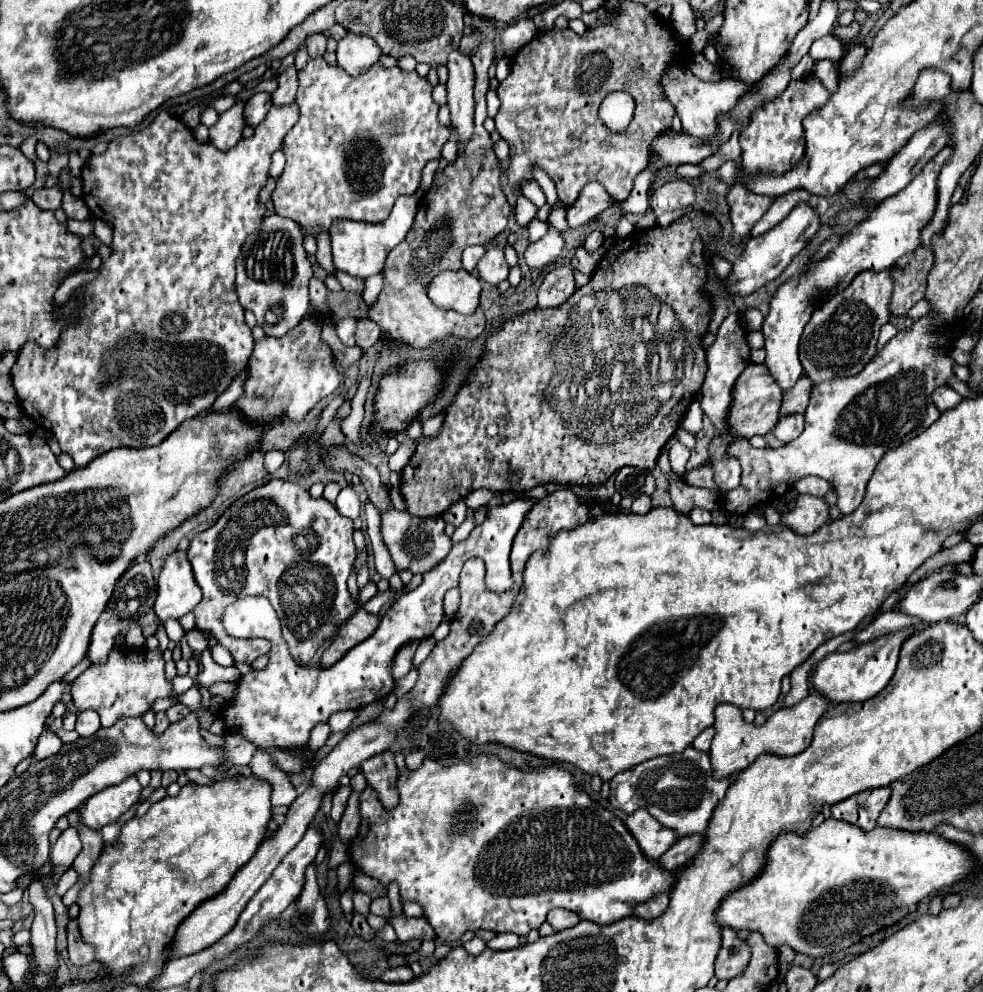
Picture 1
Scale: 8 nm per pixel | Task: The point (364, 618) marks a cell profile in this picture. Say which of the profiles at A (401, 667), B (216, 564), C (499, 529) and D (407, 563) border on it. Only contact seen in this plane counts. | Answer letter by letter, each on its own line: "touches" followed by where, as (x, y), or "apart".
A: apart
B: touches (352, 614)
C: touches (353, 646)
D: apart

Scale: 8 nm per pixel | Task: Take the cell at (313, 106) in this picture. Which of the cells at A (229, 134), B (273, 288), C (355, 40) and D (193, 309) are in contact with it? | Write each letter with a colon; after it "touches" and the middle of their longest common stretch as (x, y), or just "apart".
A: apart
B: touches (287, 217)
C: touches (355, 75)
D: touches (294, 125)

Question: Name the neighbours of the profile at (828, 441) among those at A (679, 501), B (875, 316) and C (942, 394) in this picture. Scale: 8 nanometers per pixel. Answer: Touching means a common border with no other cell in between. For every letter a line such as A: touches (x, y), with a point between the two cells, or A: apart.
A: touches (721, 498)
B: touches (848, 375)
C: touches (933, 400)

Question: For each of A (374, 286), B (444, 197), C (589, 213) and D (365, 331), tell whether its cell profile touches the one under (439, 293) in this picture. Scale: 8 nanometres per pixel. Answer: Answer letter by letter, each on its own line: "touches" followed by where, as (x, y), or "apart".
A: apart
B: touches (442, 307)
C: apart
D: apart

